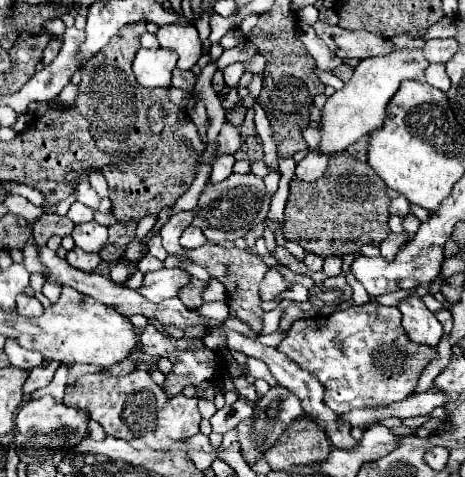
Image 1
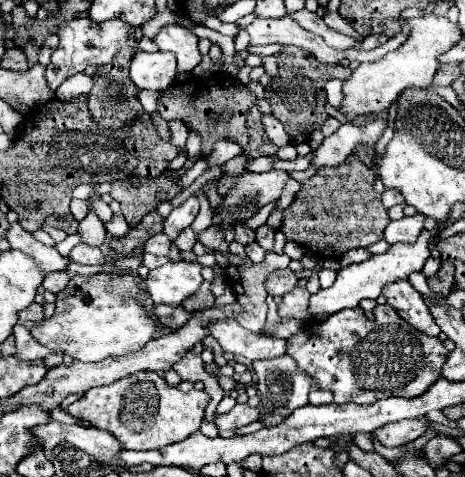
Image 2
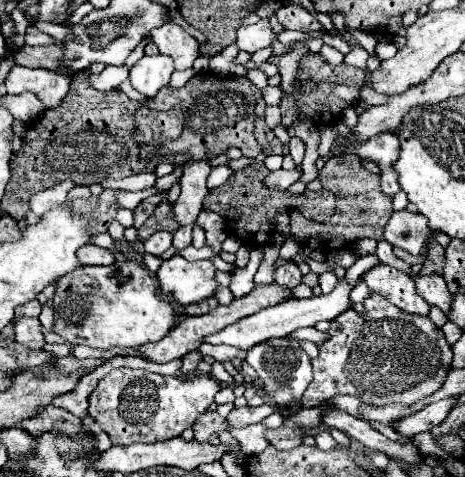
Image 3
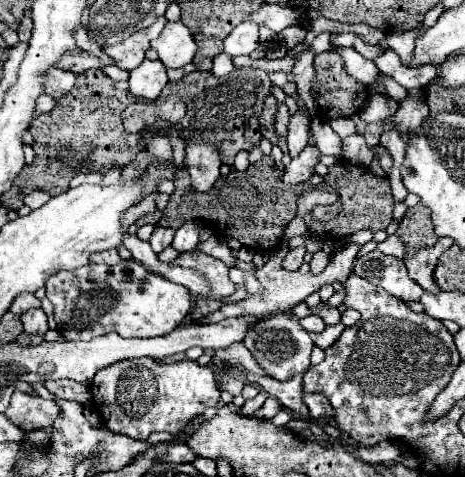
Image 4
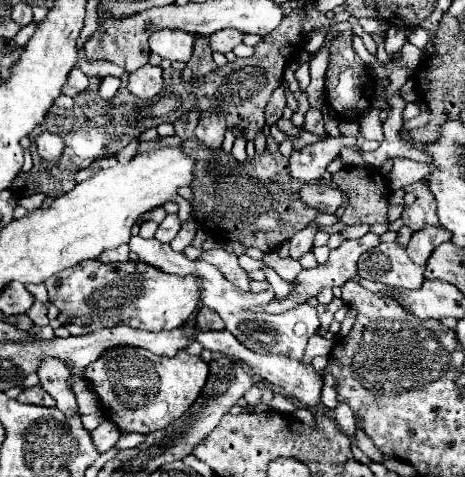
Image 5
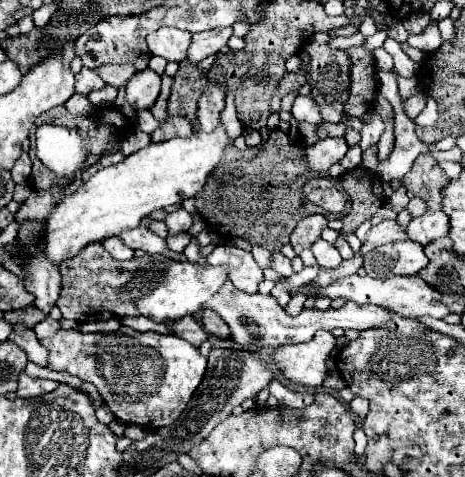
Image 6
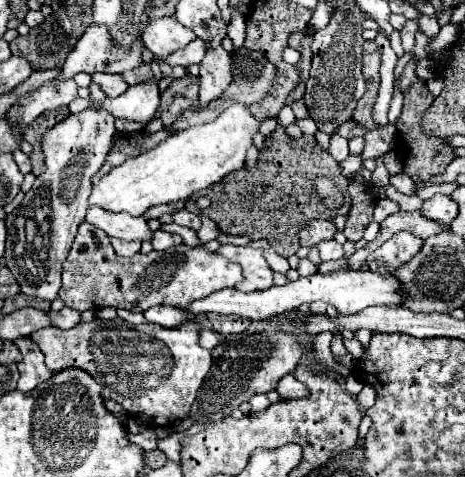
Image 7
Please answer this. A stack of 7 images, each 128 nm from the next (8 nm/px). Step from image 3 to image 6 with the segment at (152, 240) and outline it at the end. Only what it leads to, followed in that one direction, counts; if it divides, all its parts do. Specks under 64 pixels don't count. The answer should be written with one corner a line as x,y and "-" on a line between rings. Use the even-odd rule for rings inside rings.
180,208
172,214
168,214
164,222
168,226
168,234
172,236
172,234
178,234
178,232
186,232
192,226
192,216
184,208

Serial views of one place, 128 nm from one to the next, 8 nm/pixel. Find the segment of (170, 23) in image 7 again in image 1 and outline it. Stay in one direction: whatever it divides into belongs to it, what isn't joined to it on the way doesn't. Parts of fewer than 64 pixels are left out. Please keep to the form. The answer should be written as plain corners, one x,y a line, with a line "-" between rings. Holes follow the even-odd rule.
168,24
156,34
162,48
178,52
178,68
190,70
202,56
202,40
192,24

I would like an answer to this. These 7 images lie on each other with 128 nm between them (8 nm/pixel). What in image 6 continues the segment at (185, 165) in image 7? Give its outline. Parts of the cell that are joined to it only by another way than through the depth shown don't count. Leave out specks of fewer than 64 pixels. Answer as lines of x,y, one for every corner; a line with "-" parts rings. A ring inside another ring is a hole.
220,124
214,132
198,130
188,138
170,138
160,144
148,144
122,162
98,170
50,212
42,232
44,256
58,266
92,242
102,242
110,236
120,236
122,230
136,228
150,212
196,196
228,146
232,146
232,140
228,138
224,124

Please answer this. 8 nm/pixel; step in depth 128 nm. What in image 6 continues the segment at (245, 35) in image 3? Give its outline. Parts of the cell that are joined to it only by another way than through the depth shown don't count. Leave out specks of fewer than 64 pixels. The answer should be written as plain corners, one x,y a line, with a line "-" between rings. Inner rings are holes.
216,28
208,32
198,32
192,36
192,44
186,58
196,64
210,54
218,54
220,48
228,44
230,36
232,36
232,28

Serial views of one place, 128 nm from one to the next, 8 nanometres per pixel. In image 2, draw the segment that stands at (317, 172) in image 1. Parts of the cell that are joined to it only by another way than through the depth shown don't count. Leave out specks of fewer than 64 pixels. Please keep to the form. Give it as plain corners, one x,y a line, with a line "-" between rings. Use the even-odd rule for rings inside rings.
370,118
364,126
342,124
332,136
328,136
314,152
312,166
336,166
354,152
358,144
374,144
386,128
386,120

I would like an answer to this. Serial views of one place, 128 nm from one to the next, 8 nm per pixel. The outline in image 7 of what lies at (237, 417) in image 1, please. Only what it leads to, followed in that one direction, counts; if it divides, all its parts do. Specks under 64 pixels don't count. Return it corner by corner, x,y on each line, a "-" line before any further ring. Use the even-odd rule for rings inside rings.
286,374
278,382
276,392
280,394
280,400
300,400
302,396
308,396
308,388
304,388
304,384
300,384
292,374

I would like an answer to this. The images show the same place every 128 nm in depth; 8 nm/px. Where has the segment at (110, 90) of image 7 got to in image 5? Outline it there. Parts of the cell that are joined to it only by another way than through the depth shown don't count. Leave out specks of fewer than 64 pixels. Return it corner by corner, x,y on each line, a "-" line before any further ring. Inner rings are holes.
72,68
72,72
68,74
68,80
62,88
62,94
66,96
76,96
80,92
84,92
88,86
88,76
84,72
80,72
80,68

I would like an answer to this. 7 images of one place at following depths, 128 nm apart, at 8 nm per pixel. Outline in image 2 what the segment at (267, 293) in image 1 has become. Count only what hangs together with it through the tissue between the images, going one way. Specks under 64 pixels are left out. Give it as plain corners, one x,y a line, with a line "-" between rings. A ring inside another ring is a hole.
284,268
284,270
272,272
264,286
266,286
266,292
270,296
284,296
284,294
288,294
296,286
296,282
298,280
296,280
294,272
290,268

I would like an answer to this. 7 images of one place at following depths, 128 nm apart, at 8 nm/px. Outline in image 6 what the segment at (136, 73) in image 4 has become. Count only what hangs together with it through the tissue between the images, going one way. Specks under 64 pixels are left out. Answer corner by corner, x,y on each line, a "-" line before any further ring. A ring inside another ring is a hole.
150,68
138,72
126,84
126,100
138,112
152,108
156,98
158,98
158,94
160,94
160,76

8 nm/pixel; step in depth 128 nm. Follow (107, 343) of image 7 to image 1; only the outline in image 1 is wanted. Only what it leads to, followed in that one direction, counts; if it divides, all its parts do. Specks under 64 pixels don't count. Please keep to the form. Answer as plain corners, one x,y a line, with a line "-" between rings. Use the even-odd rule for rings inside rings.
132,370
128,376
96,376
84,374
72,382
72,390
66,390
66,406
82,408
90,412
108,436
122,438
134,448
154,448
168,450
172,444
184,442
198,434
198,424
202,420
198,412
198,398
186,398
178,394
166,398
164,390
150,378
144,370

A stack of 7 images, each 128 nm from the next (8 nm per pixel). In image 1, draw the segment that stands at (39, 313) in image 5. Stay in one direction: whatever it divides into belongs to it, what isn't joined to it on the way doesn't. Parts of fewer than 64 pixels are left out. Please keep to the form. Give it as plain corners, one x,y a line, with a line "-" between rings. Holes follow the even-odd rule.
6,340
4,354
8,356
8,360
10,360
12,366
22,368
22,370
32,370
32,368
36,368
36,366
40,366
44,362
44,358
42,358
40,352
26,350
16,340

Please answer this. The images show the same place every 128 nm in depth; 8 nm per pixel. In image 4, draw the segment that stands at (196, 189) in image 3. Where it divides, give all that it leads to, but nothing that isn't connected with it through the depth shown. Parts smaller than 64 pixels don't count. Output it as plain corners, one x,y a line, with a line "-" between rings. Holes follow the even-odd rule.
198,142
186,146
184,166
190,174
190,188
196,192
206,192
214,186
220,176
220,156
210,144

